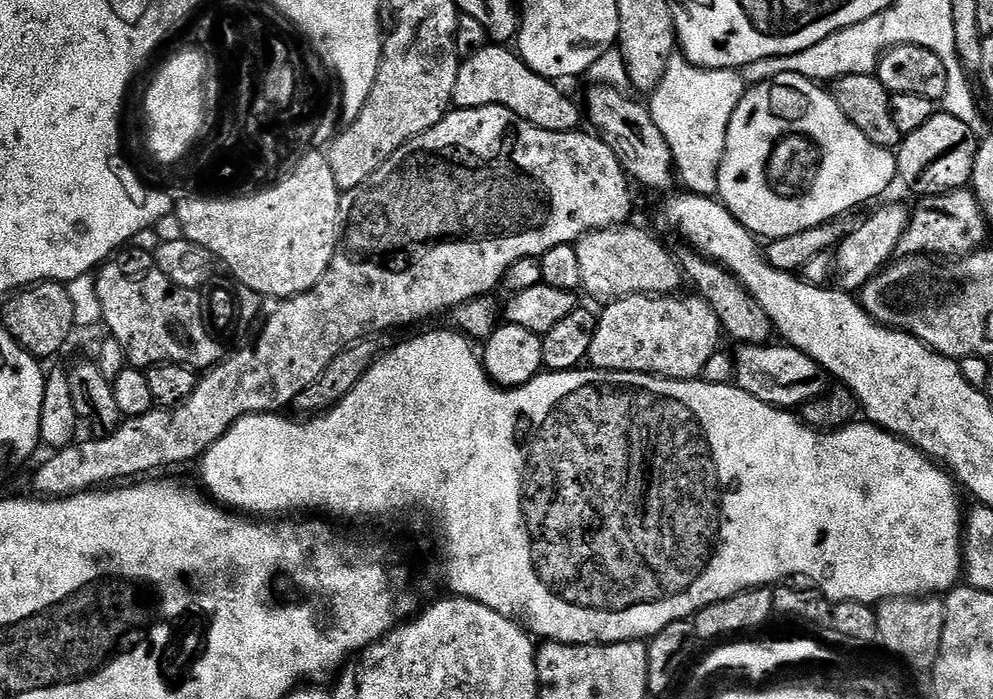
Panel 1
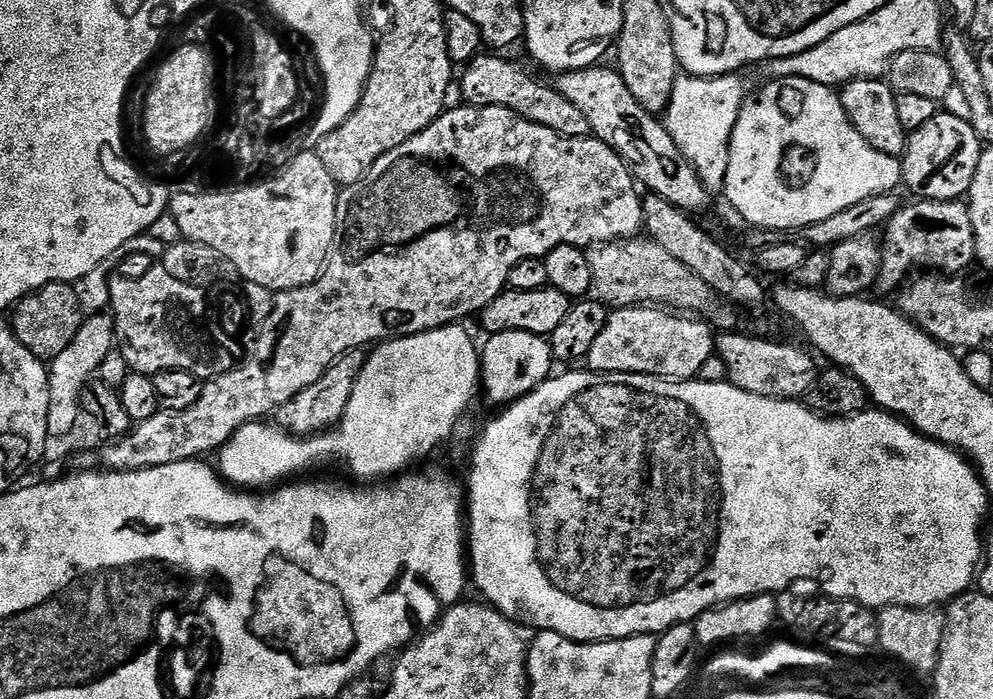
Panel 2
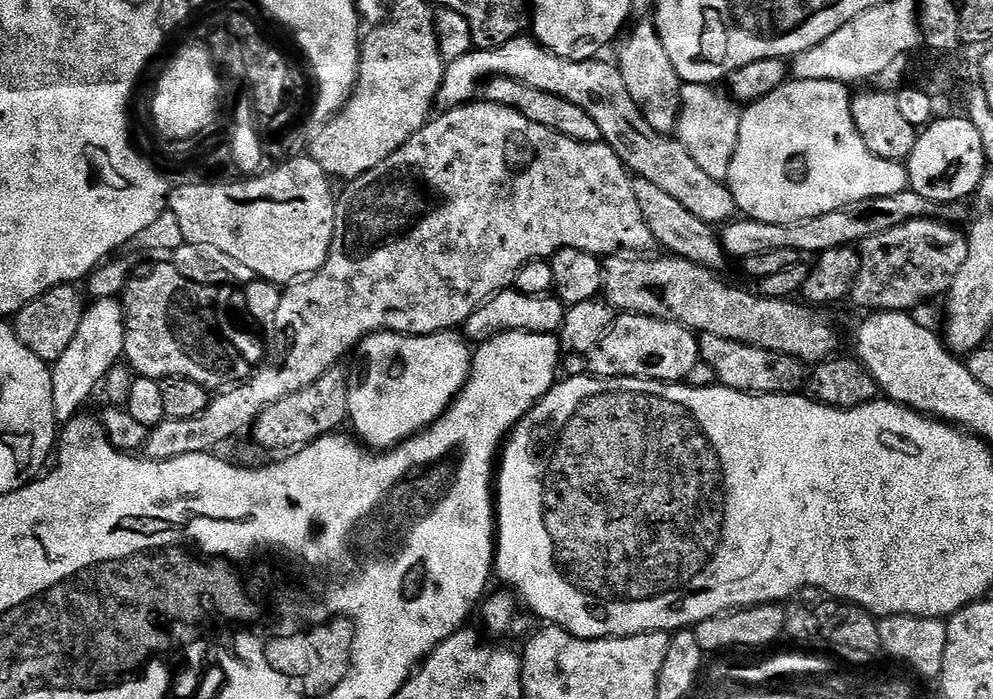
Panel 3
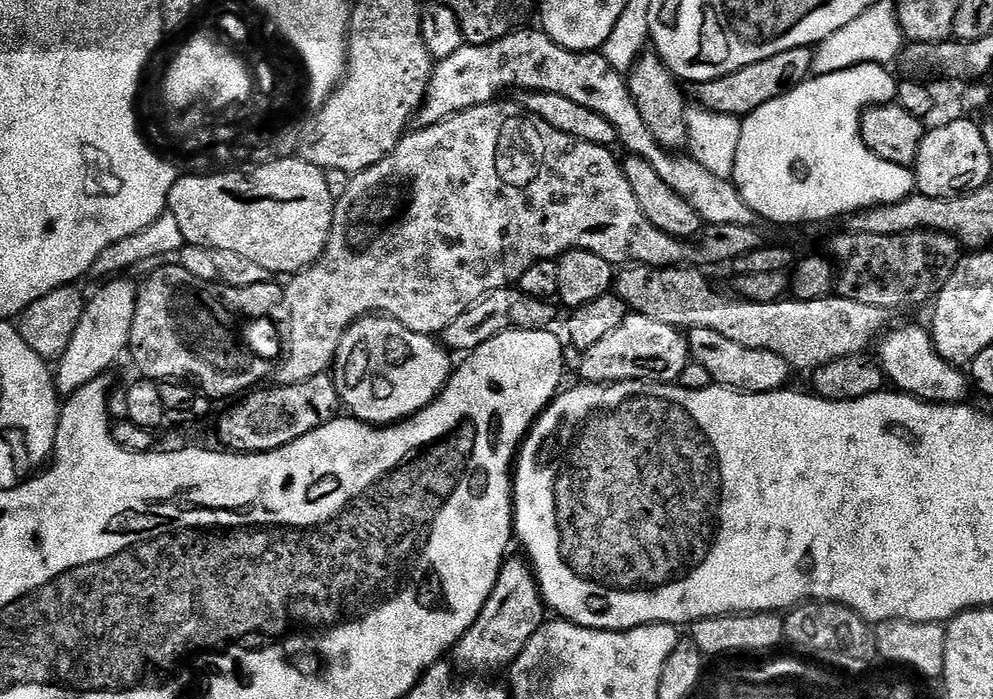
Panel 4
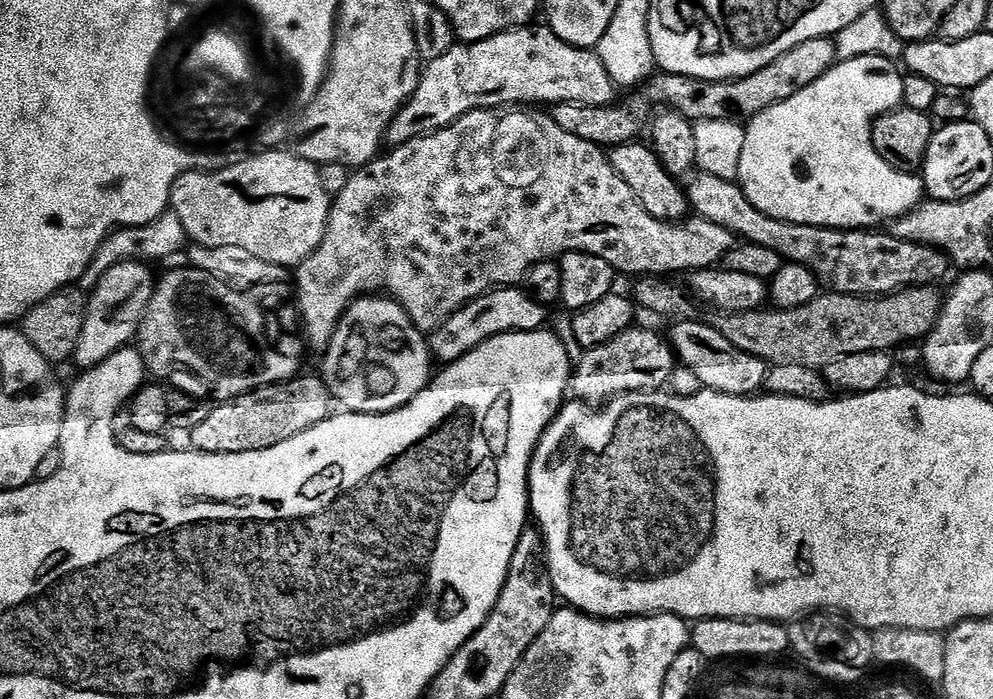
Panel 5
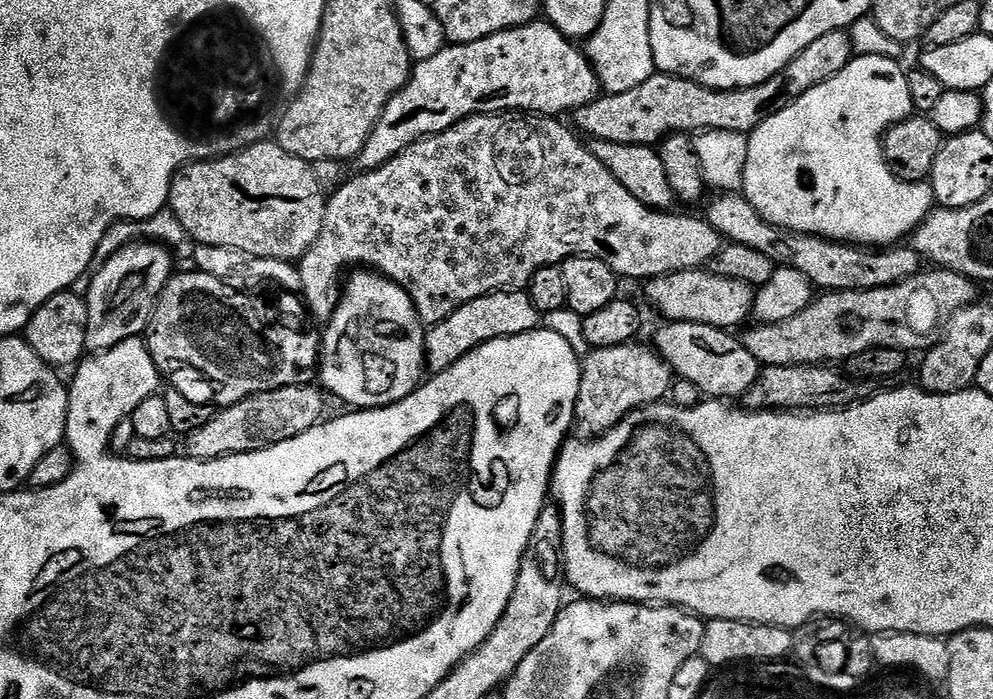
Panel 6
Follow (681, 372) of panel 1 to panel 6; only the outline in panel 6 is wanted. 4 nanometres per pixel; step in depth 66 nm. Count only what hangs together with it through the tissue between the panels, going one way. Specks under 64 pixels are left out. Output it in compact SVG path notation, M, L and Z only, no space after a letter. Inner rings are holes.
M641 342L593 348L582 360L580 389L576 403L576 419L589 428L589 433L603 434L619 420L625 420L634 410L647 404L659 404L672 391L674 373L660 357L655 347L648 348Z

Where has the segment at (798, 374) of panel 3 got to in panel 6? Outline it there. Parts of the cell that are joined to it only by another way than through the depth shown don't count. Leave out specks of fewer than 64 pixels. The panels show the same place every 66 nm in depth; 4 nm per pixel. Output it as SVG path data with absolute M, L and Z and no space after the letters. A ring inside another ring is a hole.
M664 322L661 325L656 332L656 341L654 341L656 351L660 353L660 357L668 363L669 368L679 379L694 382L694 386L698 386L698 390L705 397L732 402L735 401L735 396L736 399L744 397L746 390L754 386L762 365L758 362L758 358L754 358L754 354L750 354L750 350L746 350L743 342L737 337L736 340L732 337L735 335L731 331L694 322Z

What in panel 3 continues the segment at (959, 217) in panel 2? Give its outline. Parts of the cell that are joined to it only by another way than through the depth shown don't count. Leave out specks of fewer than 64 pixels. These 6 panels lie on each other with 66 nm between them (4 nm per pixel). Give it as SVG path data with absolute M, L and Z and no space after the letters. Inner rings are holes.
M939 218L911 220L902 226L894 226L894 230L886 230L886 234L874 234L858 245L860 268L856 271L856 281L852 287L851 303L865 308L865 313L873 312L908 312L916 310L919 304L932 300L935 296L943 297L952 289L954 278L958 278L958 270L962 270L968 253L968 238L960 232L955 223Z

